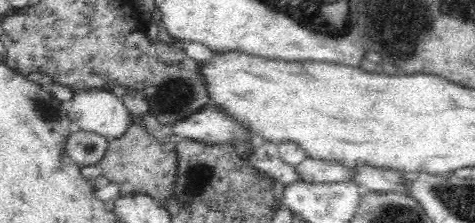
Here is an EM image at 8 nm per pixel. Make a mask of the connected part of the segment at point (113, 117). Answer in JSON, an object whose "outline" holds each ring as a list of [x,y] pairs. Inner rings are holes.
{"outline":[[[76,90],[66,108],[73,128],[99,134],[108,143],[120,138],[135,120],[111,91]]]}

